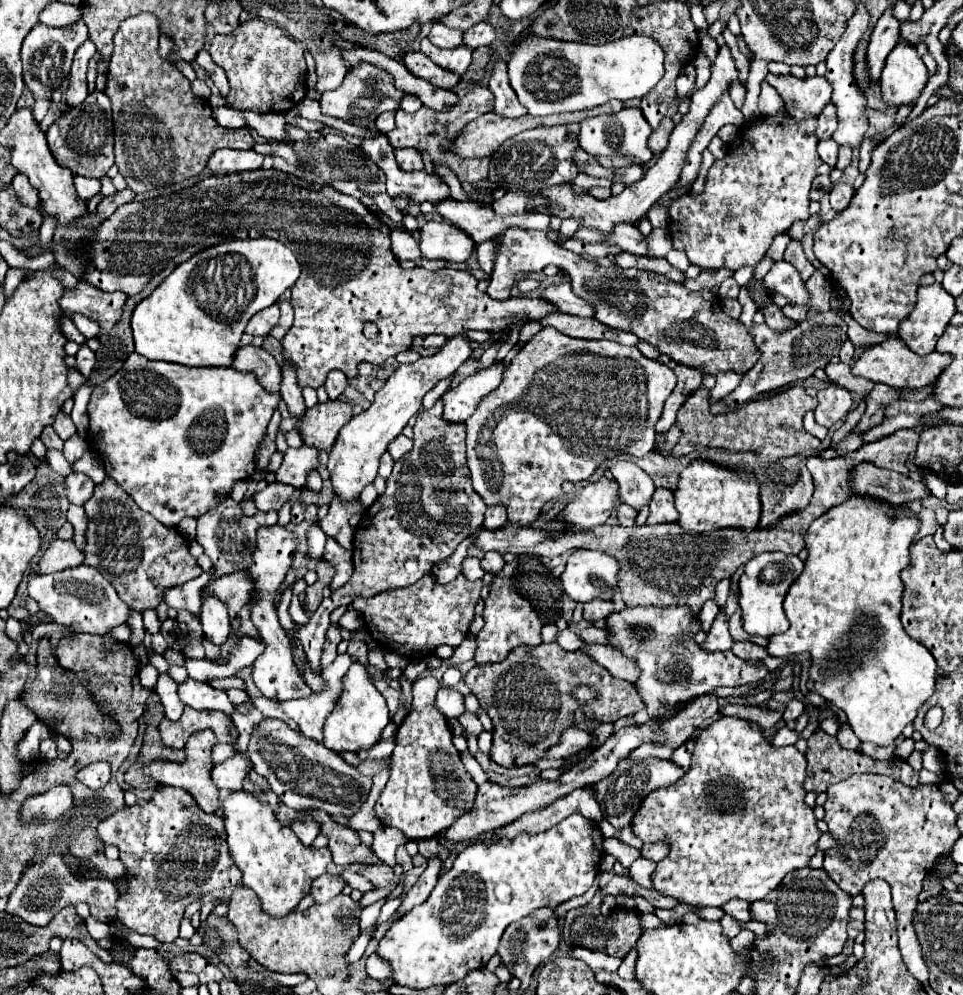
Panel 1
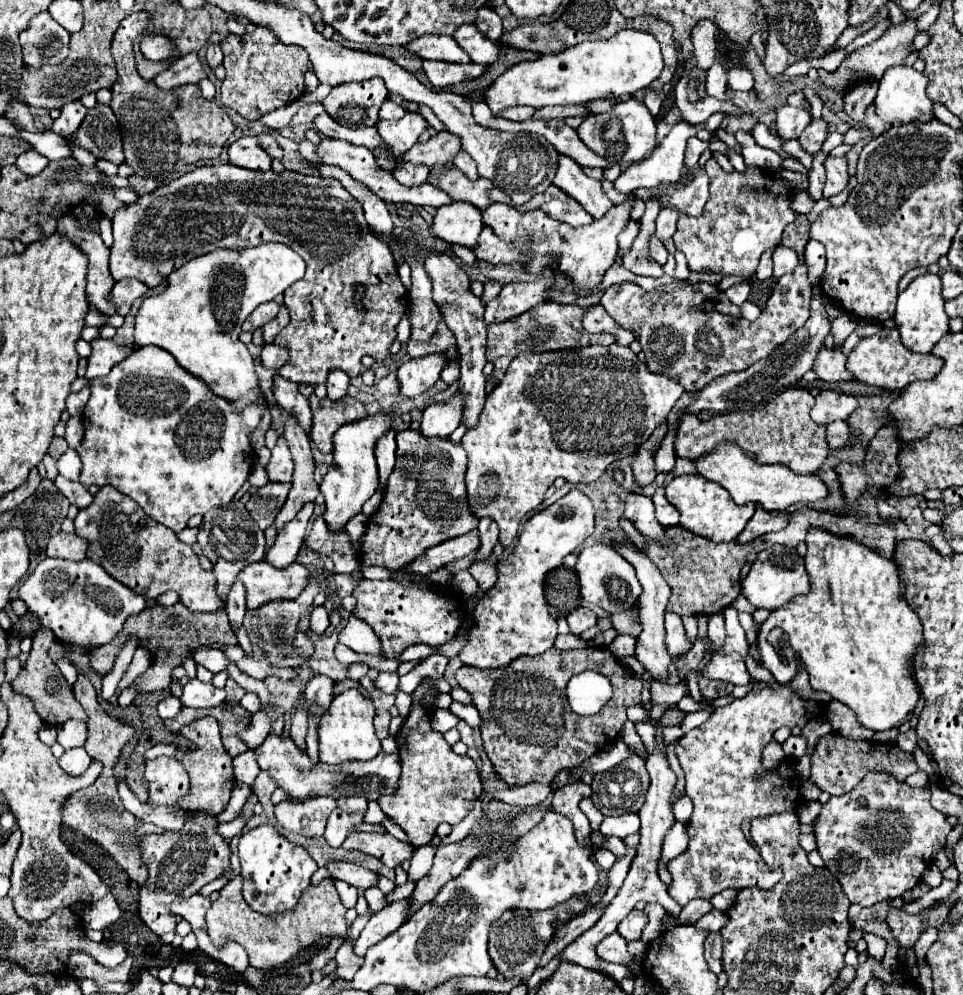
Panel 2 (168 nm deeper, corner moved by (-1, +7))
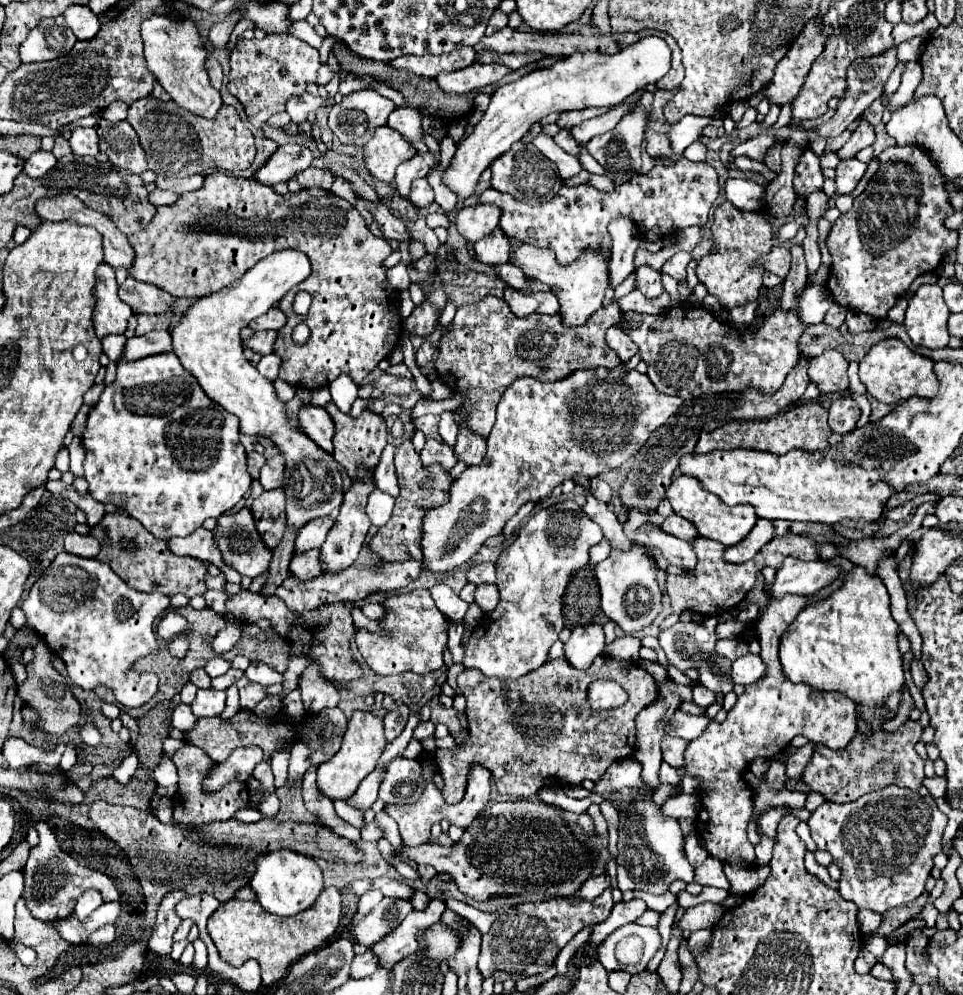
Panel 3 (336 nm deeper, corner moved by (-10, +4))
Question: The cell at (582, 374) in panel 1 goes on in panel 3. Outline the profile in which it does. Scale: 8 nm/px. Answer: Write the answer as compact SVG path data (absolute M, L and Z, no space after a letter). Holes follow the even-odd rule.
M621 363L615 371L575 371L563 381L541 383L533 377L517 379L501 397L497 405L497 421L487 439L487 455L483 465L467 467L463 475L451 485L449 501L433 507L423 517L423 571L451 571L469 563L485 543L485 539L499 535L505 523L519 511L527 501L541 501L551 491L575 473L583 473L587 479L613 471L633 457L649 439L649 435L663 425L679 405L681 397L669 397L655 389L647 375L625 371Z

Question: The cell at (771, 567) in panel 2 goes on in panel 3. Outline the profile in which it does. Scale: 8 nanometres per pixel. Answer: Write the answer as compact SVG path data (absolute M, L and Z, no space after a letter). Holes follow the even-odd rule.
M787 557L783 567L777 571L775 583L771 585L771 597L779 599L787 593L815 595L823 587L831 585L839 573L841 569L829 565L827 561L801 561Z

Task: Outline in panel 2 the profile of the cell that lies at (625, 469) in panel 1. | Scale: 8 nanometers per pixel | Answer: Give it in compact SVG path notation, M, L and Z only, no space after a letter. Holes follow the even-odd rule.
M626 492L626 510L624 516L634 522L634 526L648 538L658 540L662 538L662 526L654 518L654 502L650 496L644 496L642 492Z

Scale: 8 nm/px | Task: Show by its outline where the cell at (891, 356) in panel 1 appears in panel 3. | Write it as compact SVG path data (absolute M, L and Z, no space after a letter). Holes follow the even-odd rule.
M885 339L867 351L863 361L859 363L859 377L865 383L867 393L881 403L895 405L895 403L907 401L909 397L933 399L939 389L939 381L933 373L933 365L935 363L931 363L923 355L913 353L899 339Z

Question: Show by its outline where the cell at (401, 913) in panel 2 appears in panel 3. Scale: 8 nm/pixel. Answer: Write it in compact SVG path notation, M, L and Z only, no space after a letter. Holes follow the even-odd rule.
M367 949L363 955L357 955L357 957L353 959L349 977L351 977L351 979L363 979L363 977L369 977L371 973L375 973L375 969L377 969L375 959L377 959L377 957L371 953L371 949Z

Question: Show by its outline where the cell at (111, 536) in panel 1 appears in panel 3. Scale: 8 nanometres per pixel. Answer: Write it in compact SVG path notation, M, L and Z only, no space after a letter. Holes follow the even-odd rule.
M125 511L107 513L103 521L91 529L91 535L101 543L101 551L97 559L101 563L107 563L129 587L143 593L159 591L169 597L177 593L183 593L187 597L207 593L207 585L205 585L207 567L199 559L173 555L167 549L167 541L159 541L157 537L151 537L151 533L147 533L147 529L143 529L143 525L139 525L139 521L129 517Z

